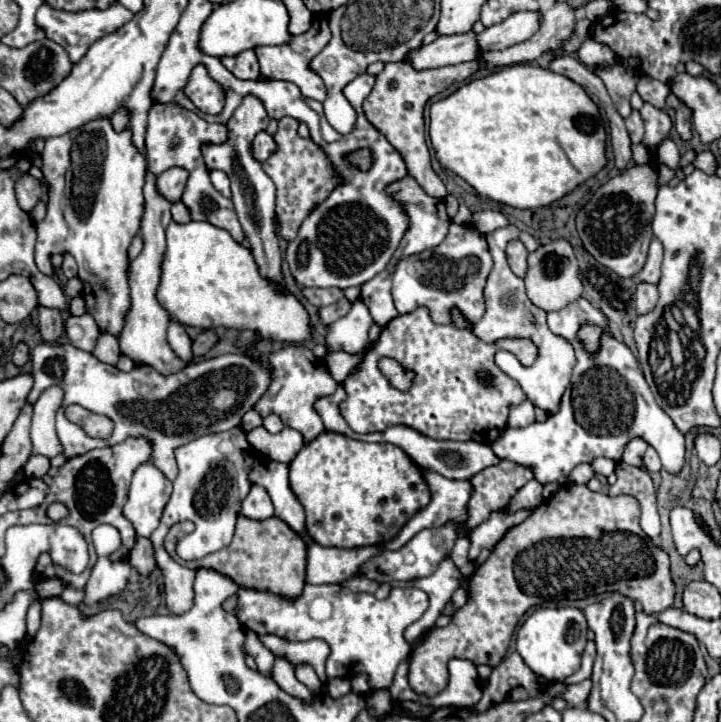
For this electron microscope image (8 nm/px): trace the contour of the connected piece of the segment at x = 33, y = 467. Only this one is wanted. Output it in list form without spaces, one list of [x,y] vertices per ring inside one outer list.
[[[30,456],[24,466],[26,478],[42,478],[50,470],[50,460],[46,456]]]

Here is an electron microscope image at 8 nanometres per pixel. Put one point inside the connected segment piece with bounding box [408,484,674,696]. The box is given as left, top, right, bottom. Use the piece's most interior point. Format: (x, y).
(577, 543)

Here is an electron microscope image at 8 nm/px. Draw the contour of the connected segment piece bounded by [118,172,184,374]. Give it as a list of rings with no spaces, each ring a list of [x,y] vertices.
[[[150,172],[146,174],[144,198],[146,198],[146,210],[144,210],[142,228],[140,228],[144,248],[140,256],[134,262],[130,262],[130,268],[128,268],[130,310],[128,310],[128,316],[124,316],[124,328],[118,336],[118,342],[120,342],[122,354],[132,358],[136,364],[144,362],[162,374],[170,374],[170,372],[182,370],[184,362],[176,358],[176,354],[170,350],[166,342],[166,328],[168,328],[170,316],[168,316],[168,310],[156,300],[156,288],[160,284],[160,264],[164,262],[166,228],[172,222],[172,218],[170,218],[170,202],[156,192],[156,176]]]

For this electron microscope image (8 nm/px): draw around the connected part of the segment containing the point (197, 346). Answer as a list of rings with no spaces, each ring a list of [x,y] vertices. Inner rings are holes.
[[[208,330],[208,332],[200,334],[200,336],[194,340],[194,354],[196,354],[196,356],[206,354],[206,352],[216,344],[216,340],[218,340],[218,336],[216,336],[214,330]]]

